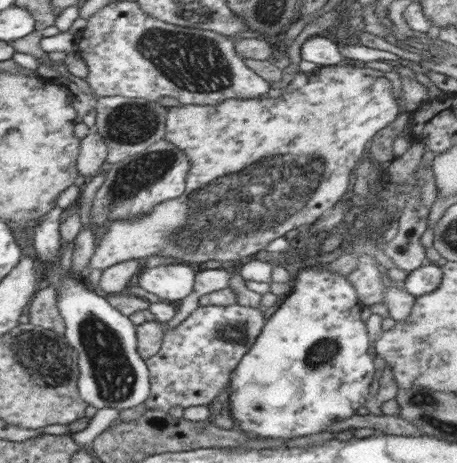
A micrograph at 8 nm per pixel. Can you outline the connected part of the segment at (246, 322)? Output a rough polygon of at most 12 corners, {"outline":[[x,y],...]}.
{"outline":[[199,306],[145,360],[147,409],[206,406],[266,324]]}

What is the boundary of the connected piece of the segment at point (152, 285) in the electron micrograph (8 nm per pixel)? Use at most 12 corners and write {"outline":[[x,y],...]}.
{"outline":[[189,263],[142,270],[138,286],[162,300],[193,291]]}

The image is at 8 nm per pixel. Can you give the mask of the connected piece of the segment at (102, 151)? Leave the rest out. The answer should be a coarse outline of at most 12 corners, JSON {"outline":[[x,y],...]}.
{"outline":[[102,136],[80,139],[77,169],[93,178],[108,155]]}

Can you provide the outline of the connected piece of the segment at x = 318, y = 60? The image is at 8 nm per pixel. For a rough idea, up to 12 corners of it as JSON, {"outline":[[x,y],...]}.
{"outline":[[315,35],[301,46],[301,58],[321,67],[343,60],[336,40]]}

